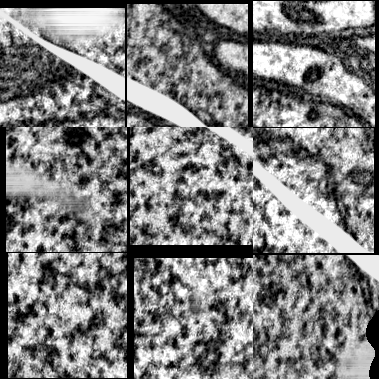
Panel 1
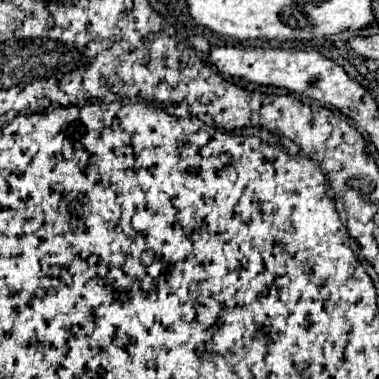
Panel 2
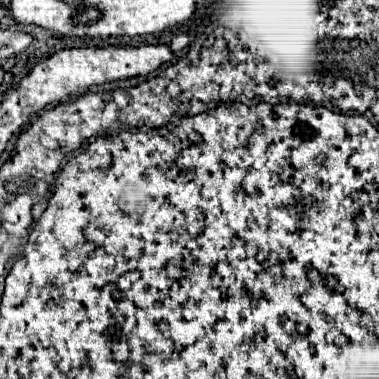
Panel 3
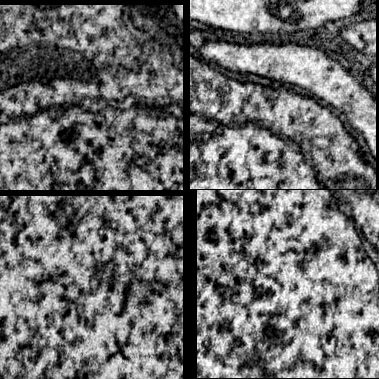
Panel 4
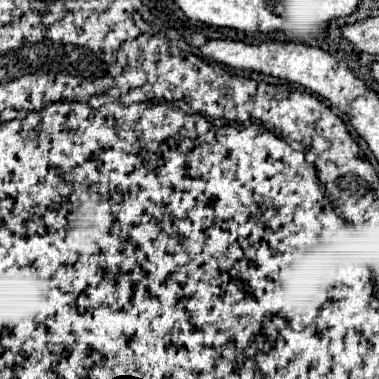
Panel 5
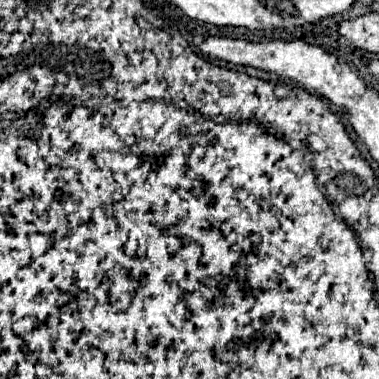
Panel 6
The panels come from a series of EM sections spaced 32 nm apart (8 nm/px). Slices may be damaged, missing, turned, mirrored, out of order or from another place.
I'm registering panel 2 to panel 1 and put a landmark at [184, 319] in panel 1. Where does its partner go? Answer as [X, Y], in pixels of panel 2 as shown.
[182, 306]

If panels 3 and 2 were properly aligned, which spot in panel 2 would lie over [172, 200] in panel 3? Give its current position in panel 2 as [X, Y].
[206, 200]

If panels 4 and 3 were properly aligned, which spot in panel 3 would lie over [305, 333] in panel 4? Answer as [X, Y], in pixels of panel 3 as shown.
[80, 334]

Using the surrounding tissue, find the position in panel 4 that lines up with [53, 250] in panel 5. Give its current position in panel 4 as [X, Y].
[46, 256]

